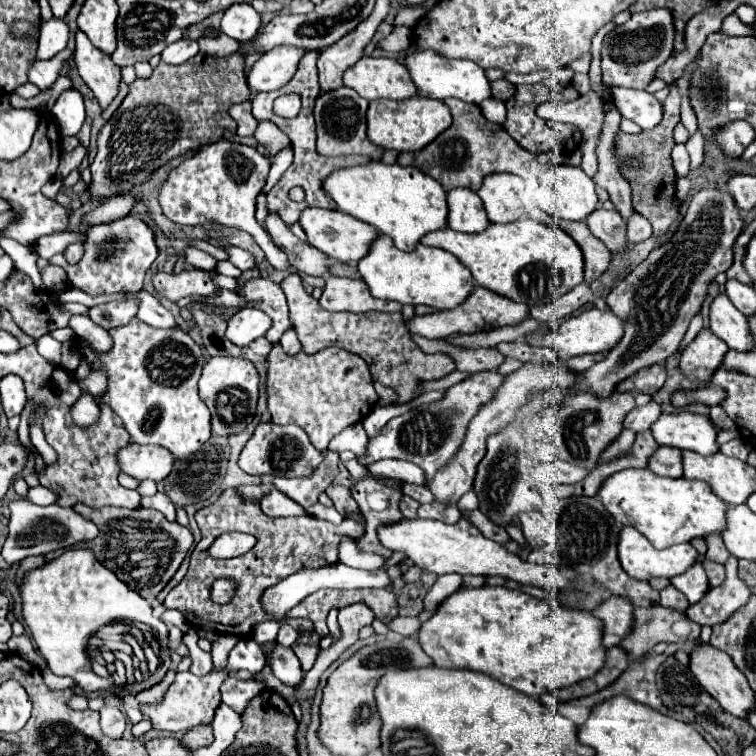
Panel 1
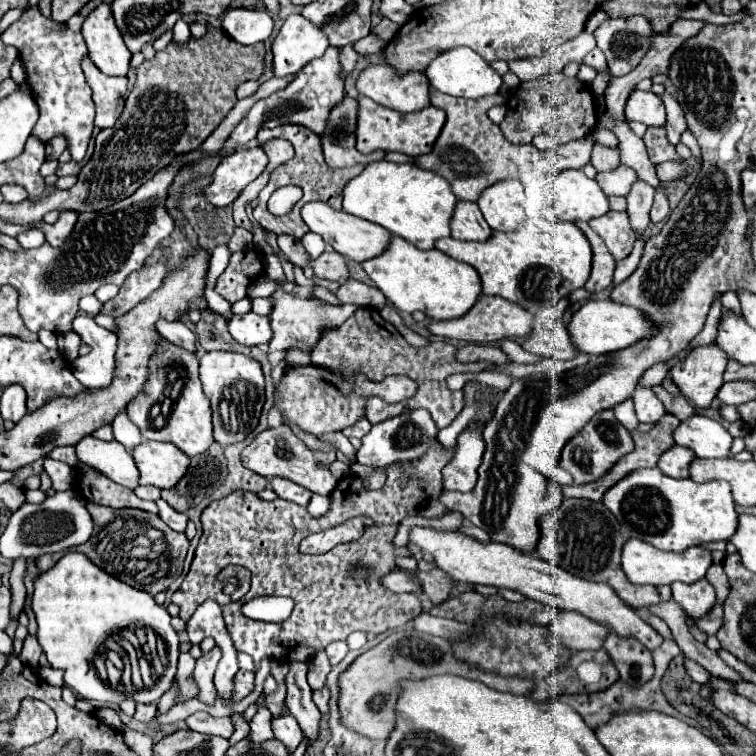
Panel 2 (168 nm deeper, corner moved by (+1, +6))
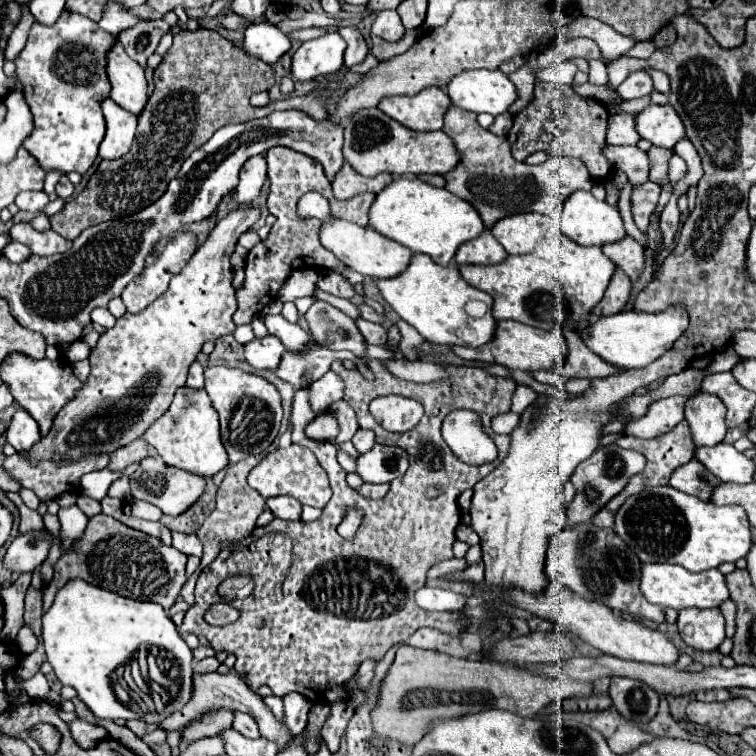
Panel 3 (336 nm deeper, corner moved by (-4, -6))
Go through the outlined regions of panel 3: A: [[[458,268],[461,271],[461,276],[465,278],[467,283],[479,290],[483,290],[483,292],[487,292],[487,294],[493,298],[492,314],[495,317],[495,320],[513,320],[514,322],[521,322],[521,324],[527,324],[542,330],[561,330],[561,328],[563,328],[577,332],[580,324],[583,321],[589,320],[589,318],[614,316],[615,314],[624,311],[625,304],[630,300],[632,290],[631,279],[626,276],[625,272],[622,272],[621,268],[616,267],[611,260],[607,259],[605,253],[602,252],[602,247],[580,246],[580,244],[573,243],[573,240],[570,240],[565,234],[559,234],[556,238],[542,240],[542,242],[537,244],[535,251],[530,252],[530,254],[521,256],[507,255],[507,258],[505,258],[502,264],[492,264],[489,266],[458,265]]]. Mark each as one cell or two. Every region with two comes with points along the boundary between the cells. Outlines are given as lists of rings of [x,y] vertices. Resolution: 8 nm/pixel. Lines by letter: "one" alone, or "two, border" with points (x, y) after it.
A: two, border (616, 267), (602, 297), (592, 308), (591, 317)

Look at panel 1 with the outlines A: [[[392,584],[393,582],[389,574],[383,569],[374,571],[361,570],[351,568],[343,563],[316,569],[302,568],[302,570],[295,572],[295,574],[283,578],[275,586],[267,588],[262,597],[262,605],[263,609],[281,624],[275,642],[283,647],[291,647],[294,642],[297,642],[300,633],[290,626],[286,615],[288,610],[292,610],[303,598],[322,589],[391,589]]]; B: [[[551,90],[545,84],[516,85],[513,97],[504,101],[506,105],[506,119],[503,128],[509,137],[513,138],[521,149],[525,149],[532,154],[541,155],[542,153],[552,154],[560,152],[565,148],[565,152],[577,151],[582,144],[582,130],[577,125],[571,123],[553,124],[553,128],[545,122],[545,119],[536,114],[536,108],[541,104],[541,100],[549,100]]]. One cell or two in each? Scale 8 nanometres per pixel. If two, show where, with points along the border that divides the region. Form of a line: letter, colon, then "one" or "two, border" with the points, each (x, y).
A: one
B: one

